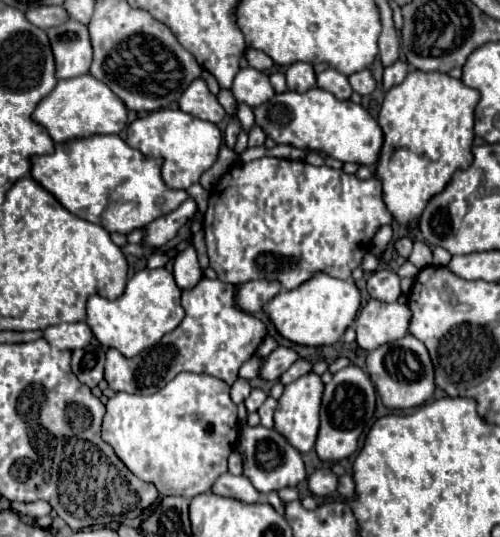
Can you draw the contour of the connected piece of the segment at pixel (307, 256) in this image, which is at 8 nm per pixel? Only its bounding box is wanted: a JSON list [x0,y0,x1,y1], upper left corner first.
[203,157,393,289]

